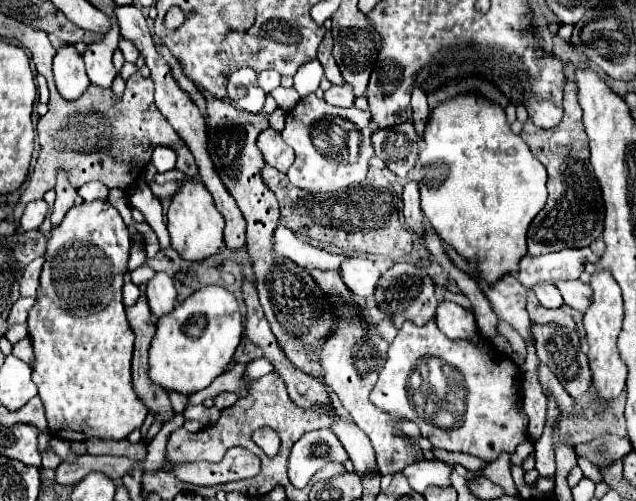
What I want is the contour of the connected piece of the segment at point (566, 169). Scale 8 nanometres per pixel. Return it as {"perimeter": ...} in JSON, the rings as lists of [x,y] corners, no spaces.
{"perimeter":[[[565,74],[565,76],[567,76],[565,102],[563,102],[565,116],[561,124],[555,128],[543,130],[543,128],[537,128],[531,120],[527,120],[519,134],[531,148],[533,156],[547,168],[547,174],[549,174],[547,204],[543,206],[543,210],[535,216],[535,220],[529,226],[527,244],[529,244],[531,256],[557,252],[563,248],[583,248],[603,234],[605,206],[603,206],[597,178],[589,164],[589,142],[587,142],[585,128],[581,122],[577,86],[573,80],[573,74]]]}

